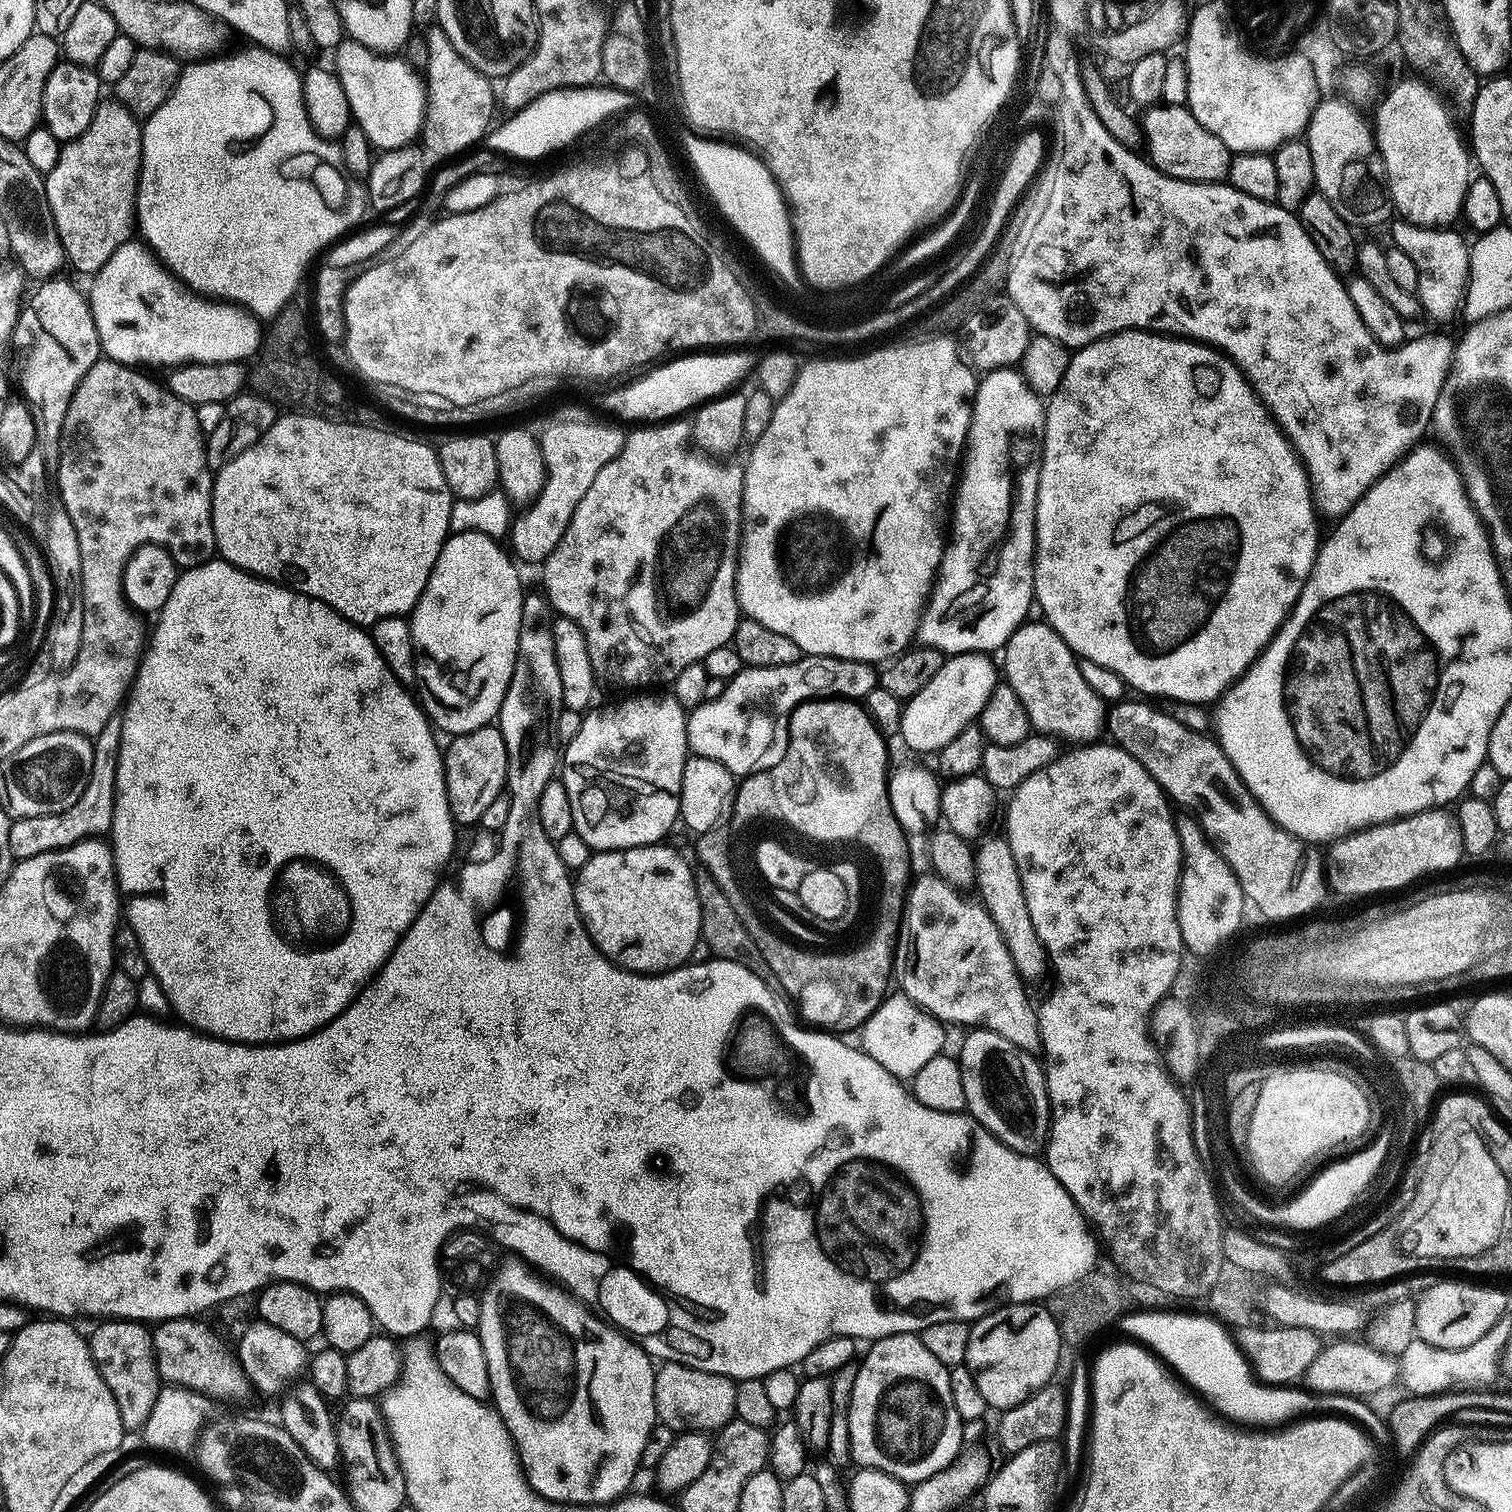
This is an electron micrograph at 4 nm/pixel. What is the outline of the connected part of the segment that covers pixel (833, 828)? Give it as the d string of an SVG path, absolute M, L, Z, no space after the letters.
M821 698L819 700L810 700L807 704L800 704L792 712L792 716L788 719L788 745L786 746L786 754L782 754L782 762L778 762L778 766L770 766L761 772L754 772L750 776L743 777L739 781L736 789L736 797L732 803L732 811L730 820L749 820L749 817L757 816L761 813L775 813L775 816L787 817L796 824L797 828L803 828L805 832L811 832L814 836L852 836L858 834L863 842L868 842L869 846L896 846L898 842L898 834L902 831L900 826L894 826L894 822L898 822L895 816L893 820L888 818L888 812L885 811L884 799L882 792L887 788L890 768L888 769L888 748L885 737L880 735L879 730L874 726L874 722L868 717L868 713L855 700L842 700L839 698Z

